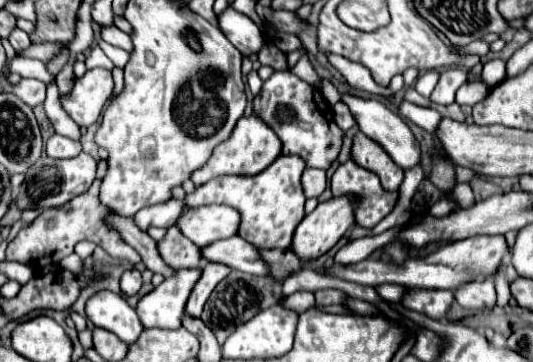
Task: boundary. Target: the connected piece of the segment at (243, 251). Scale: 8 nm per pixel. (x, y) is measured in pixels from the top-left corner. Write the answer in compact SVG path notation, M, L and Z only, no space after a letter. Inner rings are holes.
M240 236L214 242L214 246L206 246L202 250L202 256L208 262L222 262L234 270L242 270L256 276L270 276L270 266L260 256L260 250L250 242L242 242Z

